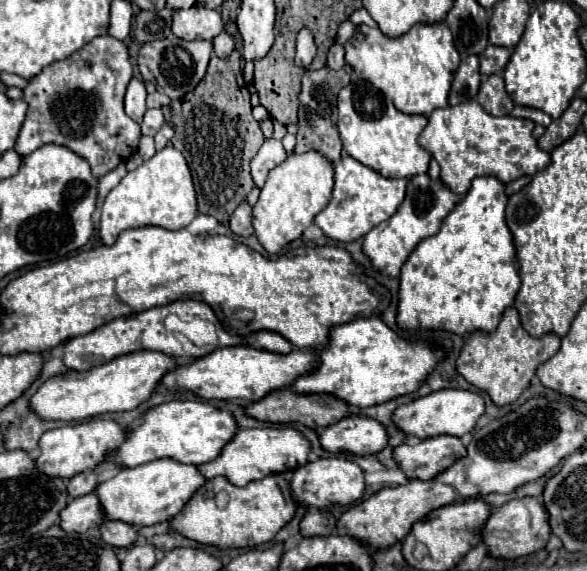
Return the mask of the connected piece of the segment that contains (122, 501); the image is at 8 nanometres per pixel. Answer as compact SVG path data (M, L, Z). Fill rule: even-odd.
M165 457L133 469L121 469L113 479L97 487L97 495L101 497L101 505L105 505L107 519L117 519L143 527L171 521L177 513L181 513L193 493L205 485L205 481L207 479L197 465L185 465Z

